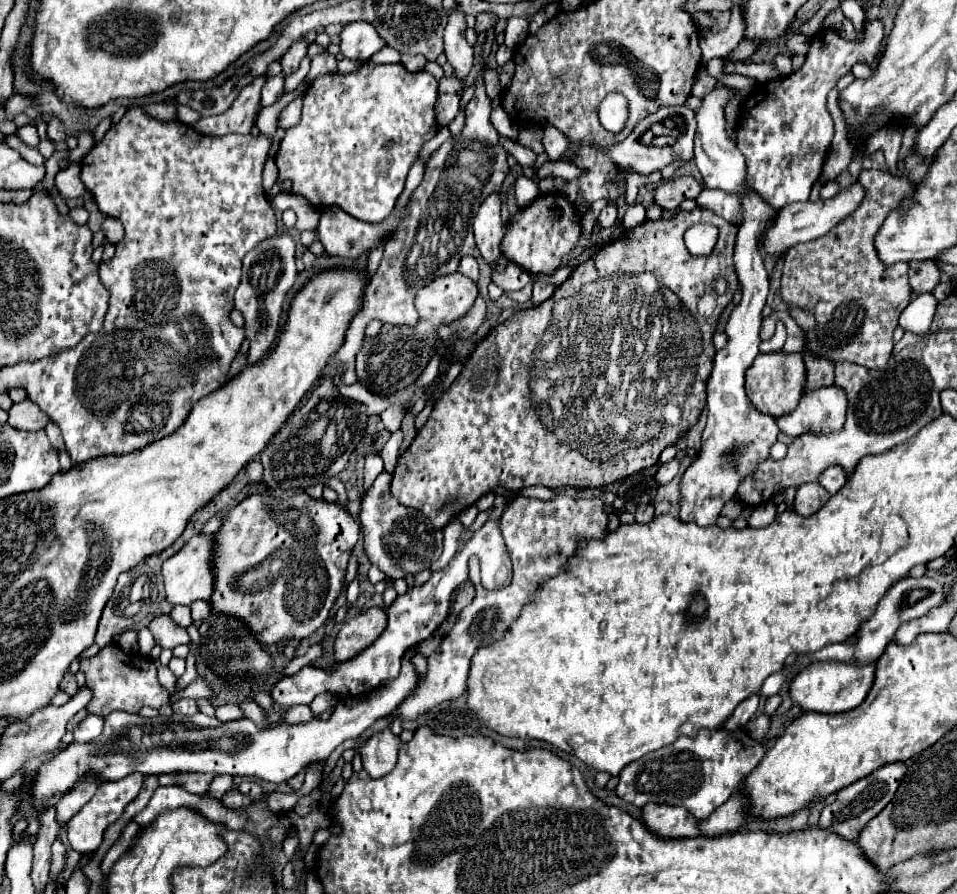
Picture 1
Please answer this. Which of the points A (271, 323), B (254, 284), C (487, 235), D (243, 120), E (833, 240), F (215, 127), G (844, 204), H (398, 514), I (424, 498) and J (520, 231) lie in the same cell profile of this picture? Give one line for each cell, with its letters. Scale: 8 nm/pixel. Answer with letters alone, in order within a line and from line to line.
A B
C
D F
E
G
H
I
J

